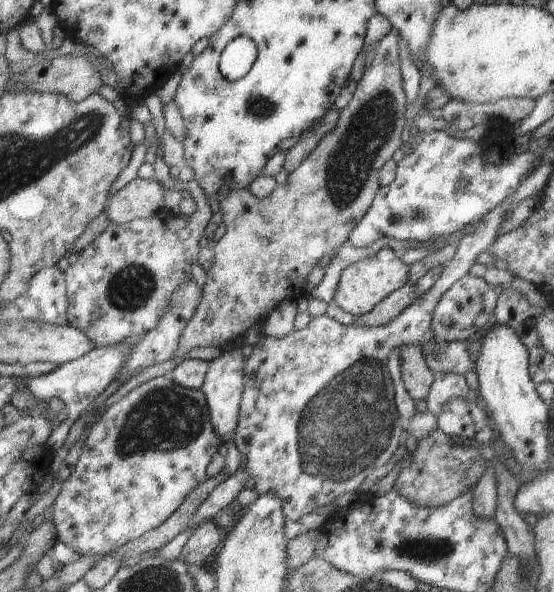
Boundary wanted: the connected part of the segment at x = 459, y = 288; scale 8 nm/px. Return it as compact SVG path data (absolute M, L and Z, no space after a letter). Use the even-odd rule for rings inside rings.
M470 274L458 280L444 295L434 312L432 320L433 334L440 340L467 342L485 326L489 326L495 312L498 296L497 290L484 278Z

